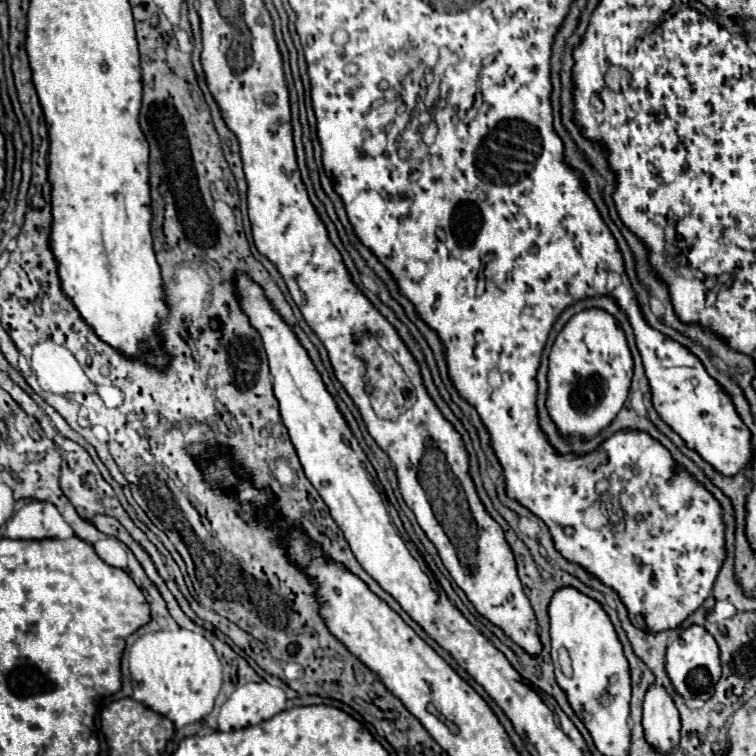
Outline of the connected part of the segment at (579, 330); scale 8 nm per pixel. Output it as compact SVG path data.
M587 308L563 326L549 356L547 408L563 434L597 436L623 408L633 378L633 356L619 322L601 308Z

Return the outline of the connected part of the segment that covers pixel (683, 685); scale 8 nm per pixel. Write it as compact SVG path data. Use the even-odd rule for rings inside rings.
M693 624L689 628L685 628L679 636L677 642L673 642L669 648L667 648L667 674L671 678L671 682L675 684L677 692L685 698L685 700L691 700L691 698L707 698L707 692L701 692L701 690L691 690L691 686L687 684L687 676L693 672L693 670L705 670L707 672L707 684L715 684L721 676L721 668L719 668L719 648L717 648L717 642L715 638L707 632L705 626L699 626L699 624Z

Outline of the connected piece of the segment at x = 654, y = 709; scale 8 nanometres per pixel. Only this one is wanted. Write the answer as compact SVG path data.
M651 684L643 700L643 728L649 744L659 752L671 752L679 744L679 712L661 684Z

